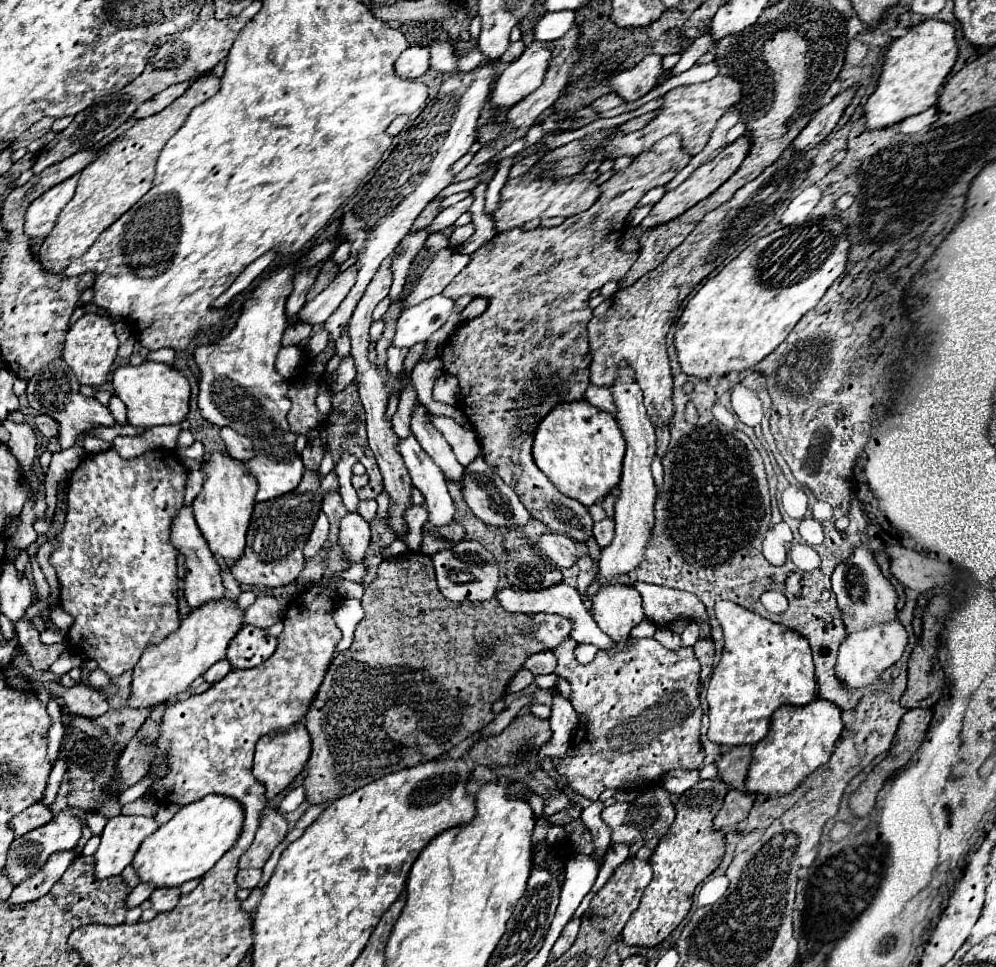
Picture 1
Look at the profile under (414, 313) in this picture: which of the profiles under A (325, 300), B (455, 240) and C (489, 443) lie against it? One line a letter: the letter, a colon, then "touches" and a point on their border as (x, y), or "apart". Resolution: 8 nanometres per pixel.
A: apart
B: apart
C: touches (448, 296)

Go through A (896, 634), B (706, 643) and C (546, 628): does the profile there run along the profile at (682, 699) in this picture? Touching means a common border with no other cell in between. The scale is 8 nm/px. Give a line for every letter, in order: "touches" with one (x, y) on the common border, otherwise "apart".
A: apart
B: touches (699, 663)
C: touches (561, 643)

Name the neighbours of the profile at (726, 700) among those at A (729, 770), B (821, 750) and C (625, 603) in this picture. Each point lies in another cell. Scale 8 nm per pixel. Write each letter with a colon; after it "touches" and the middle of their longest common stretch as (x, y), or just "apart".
A: touches (739, 745)
B: touches (774, 712)
C: apart

